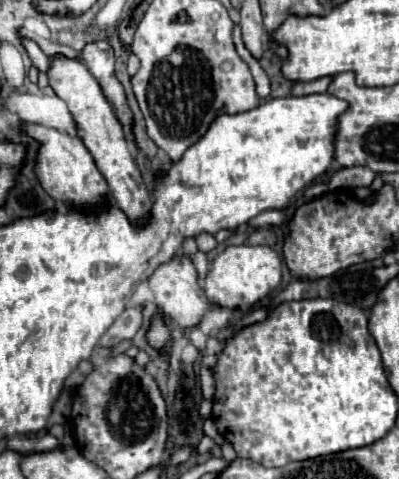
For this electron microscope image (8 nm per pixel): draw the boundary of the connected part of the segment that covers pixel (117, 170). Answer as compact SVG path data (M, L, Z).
M52 56L52 68L48 72L48 78L50 78L50 86L54 88L54 92L68 104L70 112L74 114L78 134L80 134L82 142L86 144L86 148L90 150L90 154L94 156L98 170L106 178L110 194L114 196L114 204L128 216L128 220L136 228L142 228L150 218L152 200L142 182L140 170L134 164L128 142L124 138L124 130L122 130L112 106L106 102L96 78L86 70L86 66L82 62L68 60L64 56Z

